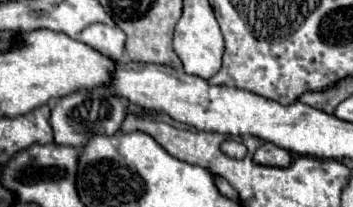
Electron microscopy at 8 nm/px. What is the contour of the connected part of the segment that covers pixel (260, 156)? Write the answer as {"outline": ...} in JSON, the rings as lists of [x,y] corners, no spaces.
{"outline":[[[264,142],[256,154],[254,154],[254,162],[260,166],[276,166],[276,168],[288,168],[292,162],[292,156],[288,150],[274,146],[272,142]]]}

